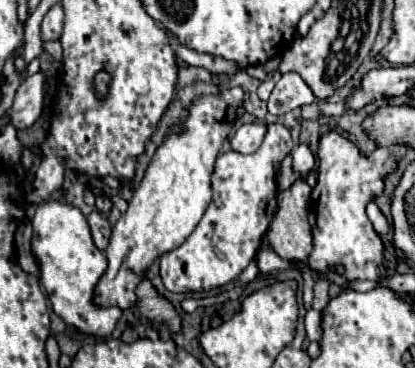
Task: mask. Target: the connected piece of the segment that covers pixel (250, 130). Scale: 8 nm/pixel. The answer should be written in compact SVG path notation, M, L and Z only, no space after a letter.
M244 123L238 127L230 141L230 149L240 151L240 153L252 153L260 147L268 127L264 123Z

